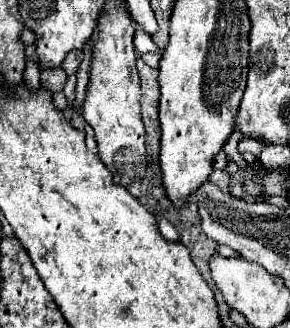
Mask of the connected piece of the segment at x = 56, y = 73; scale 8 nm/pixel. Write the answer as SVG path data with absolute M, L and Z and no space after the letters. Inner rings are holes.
M42 66L42 74L40 74L42 88L52 90L52 92L62 92L66 78L68 76L66 76L62 66Z

